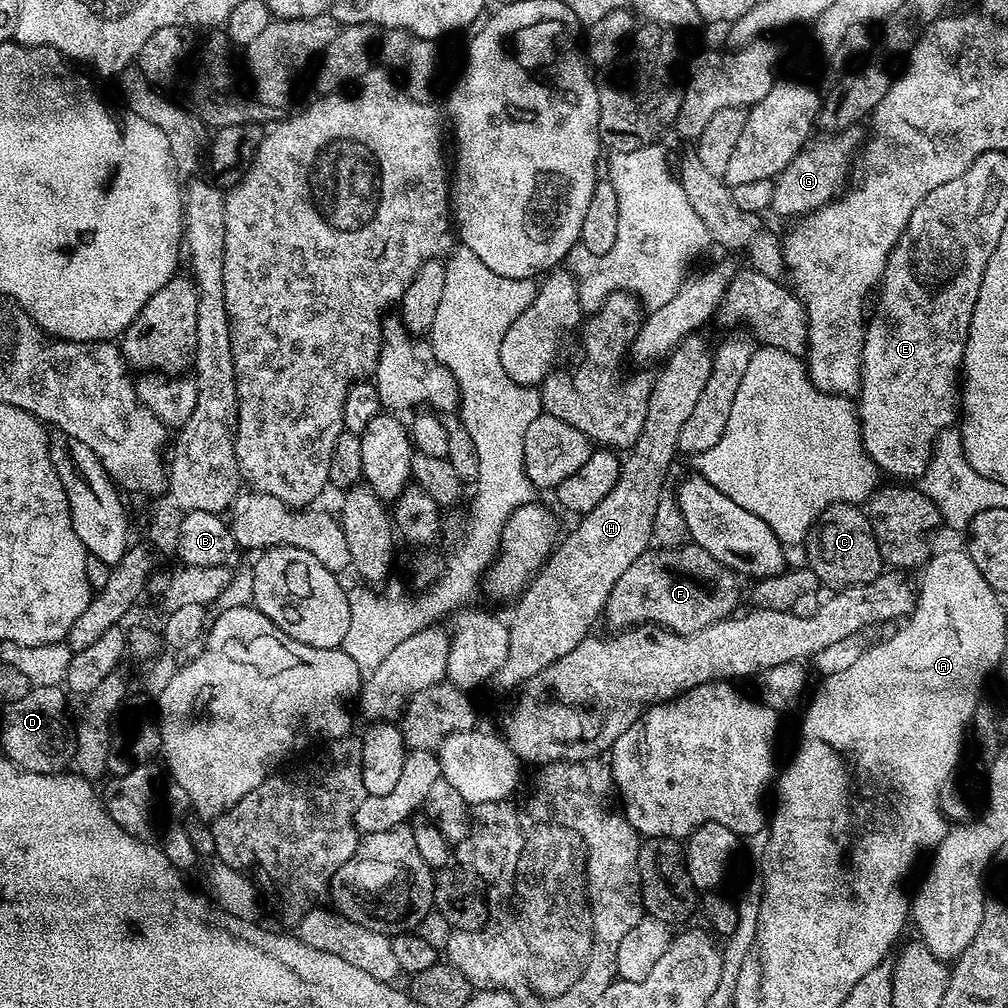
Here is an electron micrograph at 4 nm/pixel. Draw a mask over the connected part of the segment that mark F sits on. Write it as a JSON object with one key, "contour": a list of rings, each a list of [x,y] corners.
{"contour":[[[687,542],[679,547],[661,547],[656,551],[642,553],[630,566],[630,570],[626,570],[626,574],[614,582],[614,590],[610,590],[610,598],[606,598],[602,613],[603,623],[608,623],[612,630],[627,630],[633,626],[649,624],[667,628],[669,632],[697,632],[715,620],[727,620],[737,611],[741,577],[712,557],[702,546]]]}

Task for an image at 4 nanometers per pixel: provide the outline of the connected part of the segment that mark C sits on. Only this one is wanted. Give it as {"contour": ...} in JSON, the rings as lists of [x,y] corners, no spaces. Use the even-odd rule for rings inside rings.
{"contour":[[[832,504],[818,521],[818,530],[809,532],[806,541],[808,548],[807,567],[813,568],[821,585],[828,590],[849,588],[855,584],[869,584],[886,565],[878,550],[874,530],[868,521],[868,513],[863,507],[854,504]]]}

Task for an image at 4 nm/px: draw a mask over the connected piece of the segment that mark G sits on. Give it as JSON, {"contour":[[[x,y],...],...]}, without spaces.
{"contour":[[[836,134],[825,139],[828,141],[821,152],[815,142],[809,143],[781,170],[771,187],[772,204],[782,215],[788,216],[793,212],[796,218],[803,217],[827,204],[845,187],[844,179],[848,176],[848,138],[847,135]]]}

